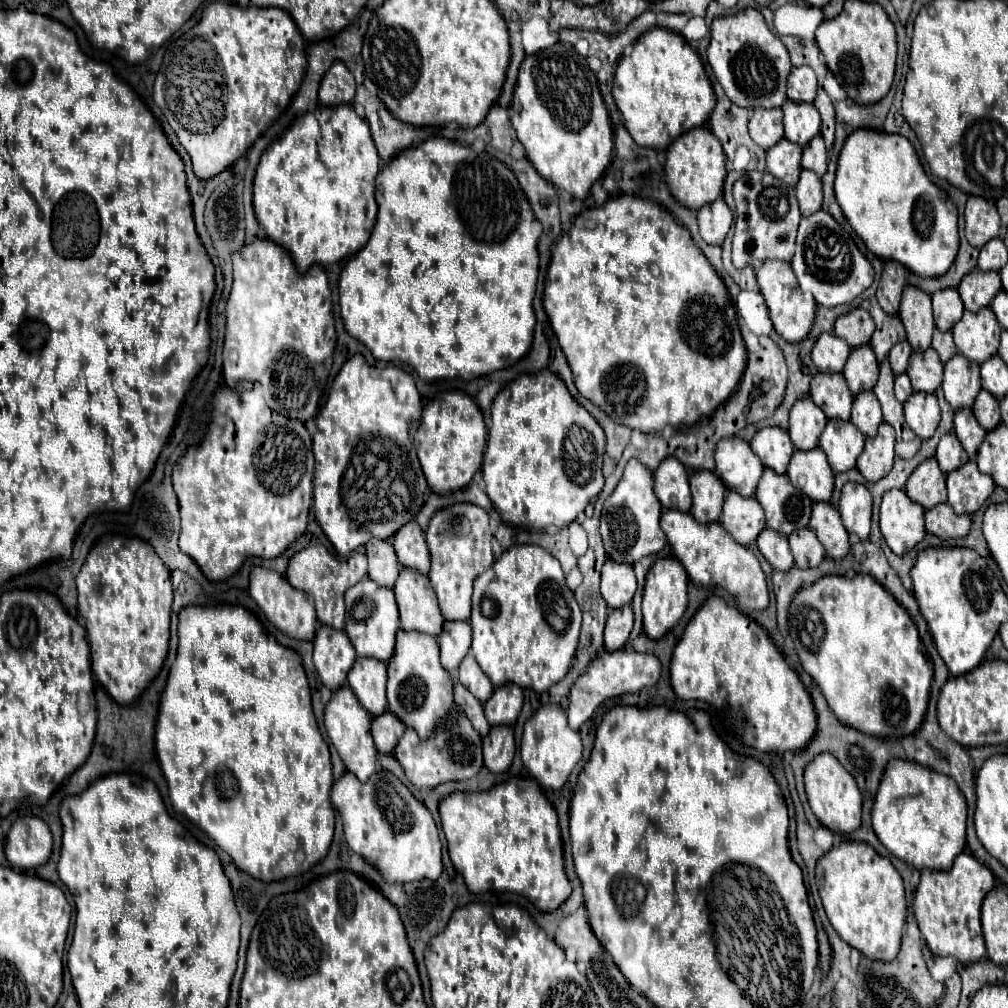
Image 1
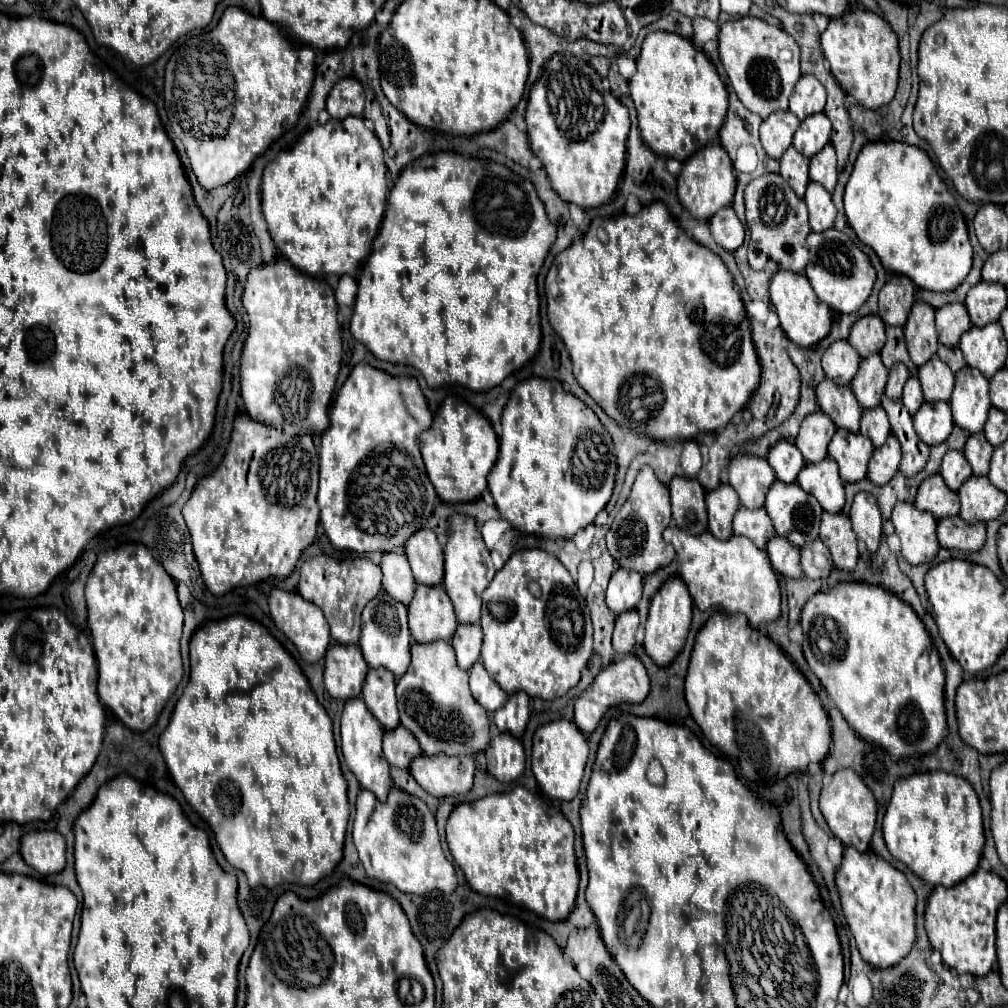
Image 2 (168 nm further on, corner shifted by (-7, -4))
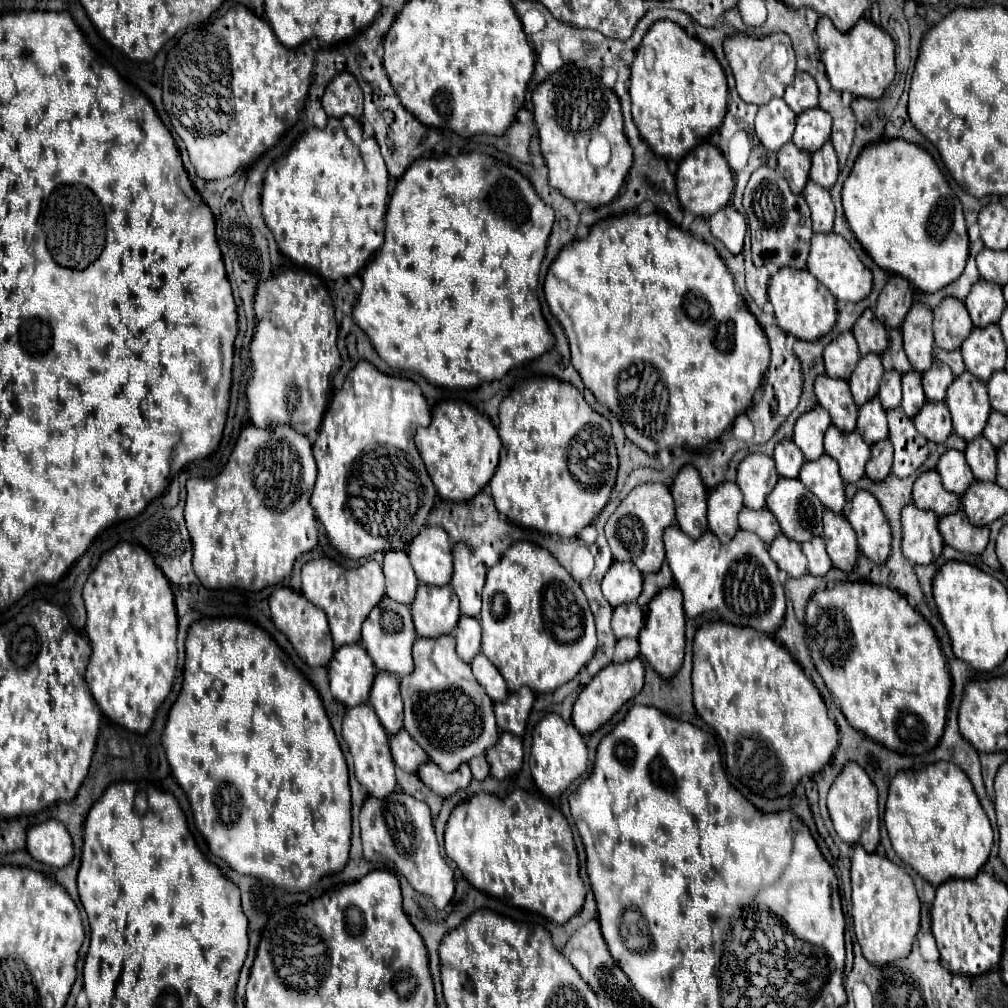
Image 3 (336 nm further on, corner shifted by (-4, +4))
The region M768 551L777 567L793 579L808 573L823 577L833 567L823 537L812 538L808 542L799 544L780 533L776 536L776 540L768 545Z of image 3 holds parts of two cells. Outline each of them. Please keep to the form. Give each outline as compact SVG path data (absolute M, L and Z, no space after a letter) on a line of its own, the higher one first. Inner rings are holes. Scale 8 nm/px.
M780 533L776 540L768 545L768 551L780 570L784 570L788 577L797 579L808 574L808 561L803 554L801 544L789 540L785 534Z
M823 537L812 538L801 544L803 554L808 561L808 573L816 577L826 576L833 567L833 563L827 555Z

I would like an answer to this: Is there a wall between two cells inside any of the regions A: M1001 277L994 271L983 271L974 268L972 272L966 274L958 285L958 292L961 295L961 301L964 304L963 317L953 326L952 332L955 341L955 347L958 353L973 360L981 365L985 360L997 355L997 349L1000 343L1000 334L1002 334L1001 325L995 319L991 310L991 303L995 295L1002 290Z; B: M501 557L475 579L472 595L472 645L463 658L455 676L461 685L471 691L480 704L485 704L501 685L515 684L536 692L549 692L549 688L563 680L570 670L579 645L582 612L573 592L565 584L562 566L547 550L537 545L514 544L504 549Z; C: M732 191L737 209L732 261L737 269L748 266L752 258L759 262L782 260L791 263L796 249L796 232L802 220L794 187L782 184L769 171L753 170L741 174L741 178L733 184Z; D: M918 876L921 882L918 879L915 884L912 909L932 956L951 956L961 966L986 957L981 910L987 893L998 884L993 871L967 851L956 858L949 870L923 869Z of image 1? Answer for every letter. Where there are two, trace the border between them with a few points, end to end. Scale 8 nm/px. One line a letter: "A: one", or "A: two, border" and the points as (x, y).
A: two, border (990, 307), (983, 307), (976, 312), (968, 309), (964, 310)
B: two, border (470, 651), (476, 663), (494, 687)
C: one
D: one

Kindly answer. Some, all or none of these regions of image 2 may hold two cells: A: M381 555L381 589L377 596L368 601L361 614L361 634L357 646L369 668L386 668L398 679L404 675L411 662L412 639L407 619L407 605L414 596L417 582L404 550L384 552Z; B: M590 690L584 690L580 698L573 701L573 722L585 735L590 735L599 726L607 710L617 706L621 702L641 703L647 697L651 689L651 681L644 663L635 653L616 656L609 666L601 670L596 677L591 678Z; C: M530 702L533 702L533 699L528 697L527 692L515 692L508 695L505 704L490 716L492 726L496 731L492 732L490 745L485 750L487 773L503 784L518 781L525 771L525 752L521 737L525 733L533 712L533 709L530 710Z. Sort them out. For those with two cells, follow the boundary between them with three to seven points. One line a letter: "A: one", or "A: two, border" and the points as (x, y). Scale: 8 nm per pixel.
A: two, border (381, 589), (383, 588), (394, 598), (406, 605)
B: one
C: two, border (496, 731), (507, 731), (520, 739)

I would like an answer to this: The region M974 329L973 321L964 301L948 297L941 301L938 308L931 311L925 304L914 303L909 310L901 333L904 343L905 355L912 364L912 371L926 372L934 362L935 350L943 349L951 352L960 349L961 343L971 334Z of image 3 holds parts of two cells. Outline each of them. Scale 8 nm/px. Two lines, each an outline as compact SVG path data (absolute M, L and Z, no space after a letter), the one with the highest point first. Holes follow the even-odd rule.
M948 297L933 310L932 328L937 349L951 352L960 349L961 343L974 329L974 324L964 301Z
M914 303L901 326L905 355L912 364L912 371L926 372L934 362L937 347L932 321L933 311L925 304Z

